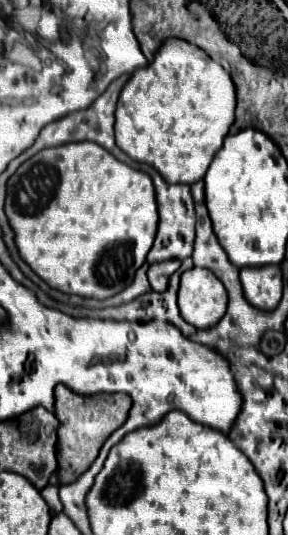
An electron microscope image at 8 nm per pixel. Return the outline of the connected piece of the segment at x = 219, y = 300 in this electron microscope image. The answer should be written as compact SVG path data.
M193 267L181 275L179 309L183 319L197 329L213 327L225 315L227 291L211 271Z

